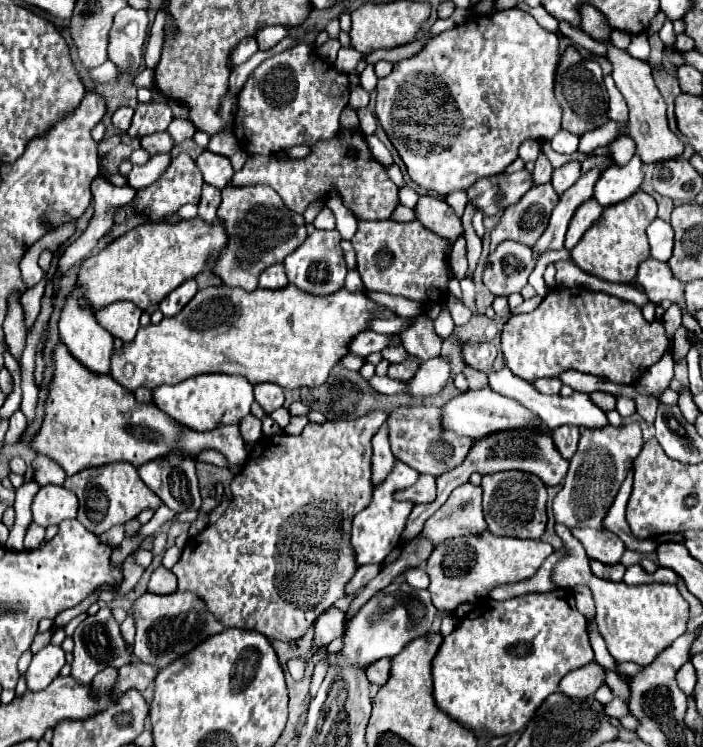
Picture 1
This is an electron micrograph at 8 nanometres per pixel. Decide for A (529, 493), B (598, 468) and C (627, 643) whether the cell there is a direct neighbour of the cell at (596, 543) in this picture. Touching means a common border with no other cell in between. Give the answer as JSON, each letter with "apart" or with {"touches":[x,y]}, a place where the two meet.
{"A":"apart","B":{"touches":[585,527]},"C":{"touches":[574,537]}}

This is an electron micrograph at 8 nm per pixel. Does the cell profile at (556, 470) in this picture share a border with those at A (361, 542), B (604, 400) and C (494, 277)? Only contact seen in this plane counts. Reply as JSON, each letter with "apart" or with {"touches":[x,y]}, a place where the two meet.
{"A":{"touches":[405,523]},"B":"apart","C":"apart"}

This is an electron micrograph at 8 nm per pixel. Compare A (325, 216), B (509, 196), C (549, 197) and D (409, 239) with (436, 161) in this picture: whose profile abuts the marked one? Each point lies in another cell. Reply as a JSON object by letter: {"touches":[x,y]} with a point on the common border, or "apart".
{"A":"apart","B":{"touches":[484,177]},"C":"apart","D":"apart"}

